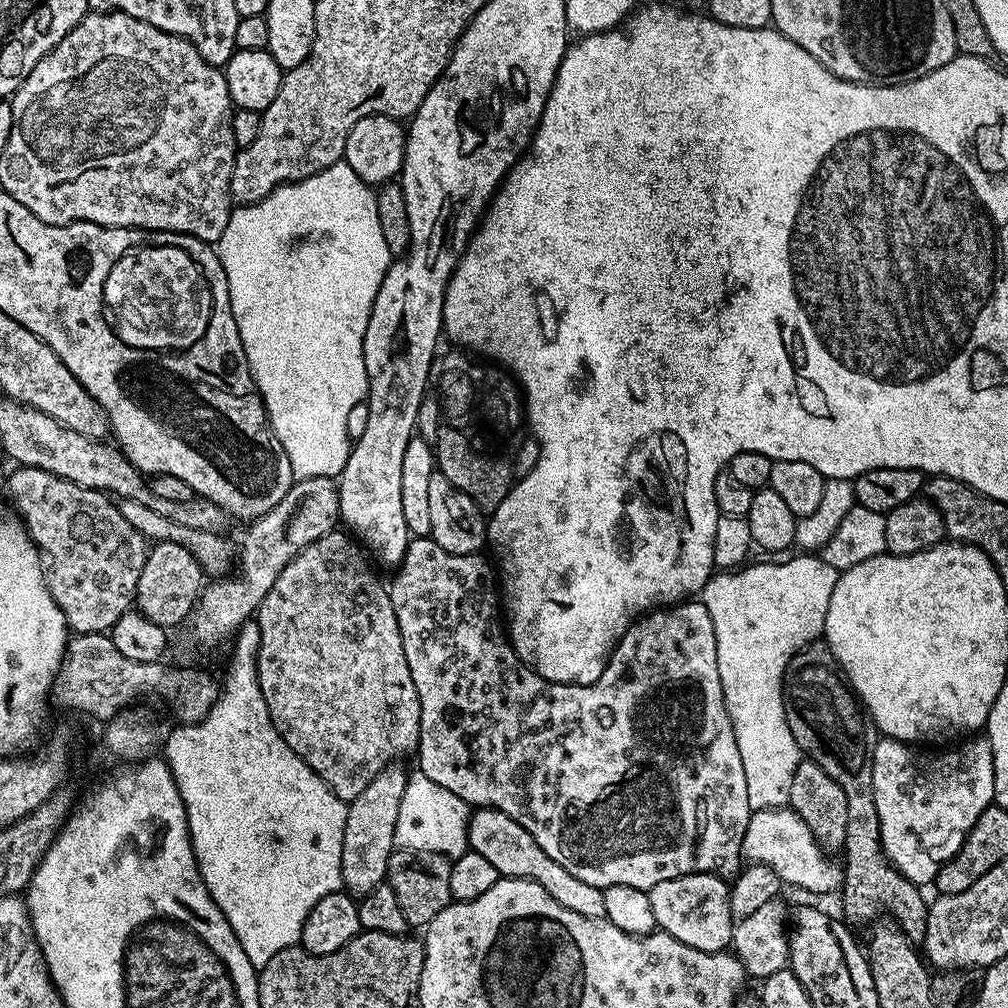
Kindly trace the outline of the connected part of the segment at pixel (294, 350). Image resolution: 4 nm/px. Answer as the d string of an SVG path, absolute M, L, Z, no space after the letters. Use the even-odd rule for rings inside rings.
M343 162L330 166L305 180L282 184L260 201L237 207L233 211L232 217L226 222L226 230L218 241L218 255L226 274L234 322L242 338L242 346L252 377L257 390L260 391L260 396L264 399L264 409L268 412L268 421L272 423L274 434L278 442L282 442L282 450L286 450L286 458L290 458L293 477L296 480L319 476L339 477L340 471L346 466L350 451L346 417L350 415L350 410L354 410L354 406L365 403L368 394L368 375L364 361L366 322L370 318L370 310L378 294L378 286L382 286L382 278L394 259L386 246L386 238L382 238L382 222L378 218L376 192Z

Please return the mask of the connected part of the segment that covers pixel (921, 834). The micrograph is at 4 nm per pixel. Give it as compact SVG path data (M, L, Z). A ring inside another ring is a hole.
M987 738L964 742L961 748L936 752L940 750L921 750L903 740L877 739L874 806L878 808L880 846L888 861L914 885L931 885L940 867L958 854L982 810L993 807L996 795L990 742Z

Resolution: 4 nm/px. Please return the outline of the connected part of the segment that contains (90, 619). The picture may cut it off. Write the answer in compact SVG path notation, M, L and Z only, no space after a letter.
M16 466L13 469L13 472L8 476L8 496L12 499L13 506L16 507L14 509L15 515L19 517L24 527L27 528L28 535L32 537L32 543L36 545L41 557L46 561L48 589L54 598L54 602L58 602L69 629L76 634L85 632L107 633L118 622L118 618L122 618L122 614L133 607L138 578L142 574L142 566L148 557L149 541L134 526L126 522L125 518L122 518L122 514L117 510L115 503L98 489L83 488L72 481L68 481L65 477L59 477L56 474L38 468Z

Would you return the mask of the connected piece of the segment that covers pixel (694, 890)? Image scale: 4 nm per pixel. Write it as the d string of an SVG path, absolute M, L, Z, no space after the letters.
M695 872L649 888L650 910L654 910L657 929L678 938L678 942L686 942L686 946L694 946L694 950L725 951L726 886L716 880L719 879L714 878L713 873Z

